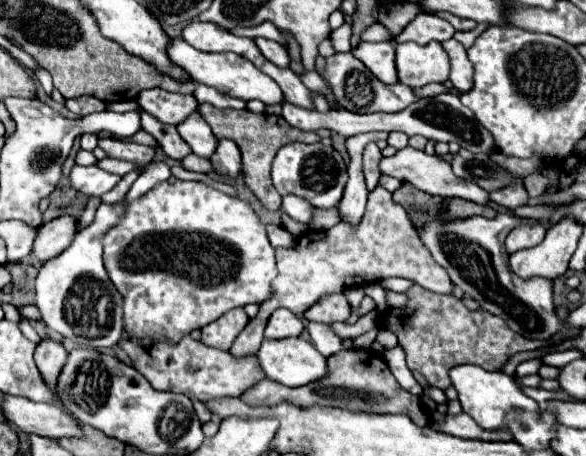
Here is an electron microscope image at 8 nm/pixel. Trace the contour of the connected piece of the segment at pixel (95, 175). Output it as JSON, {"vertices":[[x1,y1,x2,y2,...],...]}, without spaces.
{"vertices":[[74,166,72,174,70,174,72,186,86,196,102,196,104,192,112,190,120,180,122,180,122,176,104,172,98,166,86,166,86,168]]}

